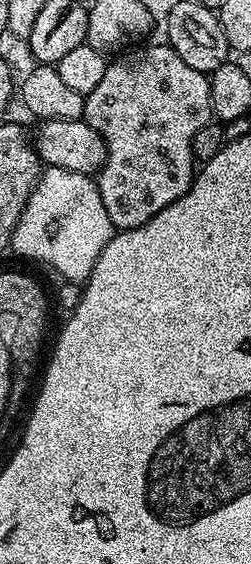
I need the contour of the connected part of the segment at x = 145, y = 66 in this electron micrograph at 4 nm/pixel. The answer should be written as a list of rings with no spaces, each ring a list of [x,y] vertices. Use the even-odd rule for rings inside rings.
[[[161,43],[150,44],[147,48],[138,46],[133,50],[126,50],[115,55],[113,57],[115,60],[111,59],[107,63],[104,78],[100,78],[99,84],[96,85],[96,90],[92,90],[85,96],[86,105],[82,114],[86,124],[92,126],[92,130],[96,130],[96,134],[100,134],[100,138],[104,138],[106,143],[106,161],[101,170],[96,173],[96,183],[100,190],[100,198],[104,202],[104,210],[108,210],[108,218],[113,222],[115,229],[118,230],[144,226],[144,222],[156,218],[156,214],[160,214],[160,210],[172,206],[172,202],[176,202],[176,198],[180,198],[190,189],[196,175],[196,161],[192,154],[192,138],[196,138],[196,130],[200,130],[200,126],[209,124],[212,120],[209,75],[200,70],[192,70],[192,66],[188,66],[188,62],[184,62],[184,58],[180,58],[180,54],[176,54],[176,50],[170,47],[169,43]]]

